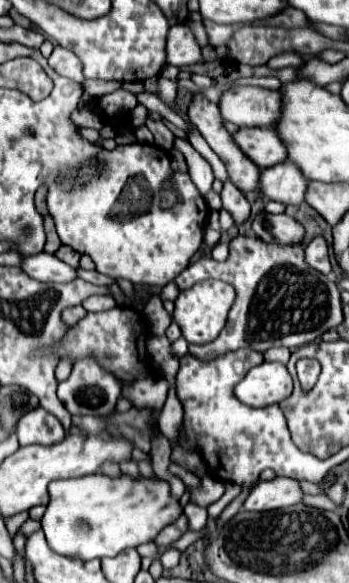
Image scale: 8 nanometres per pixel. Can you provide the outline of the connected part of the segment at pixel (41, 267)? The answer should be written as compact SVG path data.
M46 252L24 258L22 268L40 282L72 282L78 278L76 268L68 266L66 262L58 260L54 254L46 254Z

